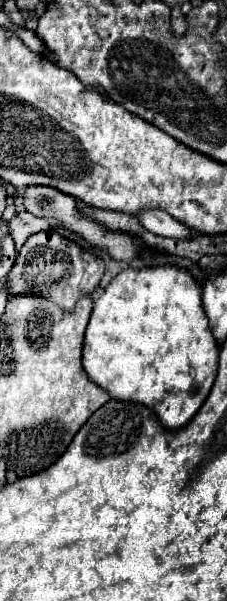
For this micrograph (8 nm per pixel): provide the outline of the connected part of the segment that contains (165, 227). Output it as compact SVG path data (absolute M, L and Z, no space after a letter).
M140 210L138 214L134 214L138 218L138 222L152 234L158 236L170 236L170 238L178 238L178 240L190 240L194 238L194 232L176 222L170 214L166 212L158 212L158 210Z

